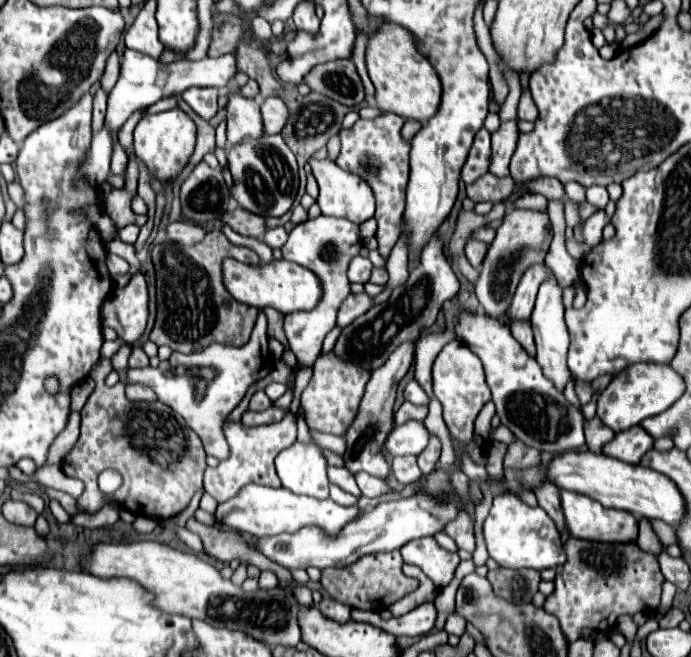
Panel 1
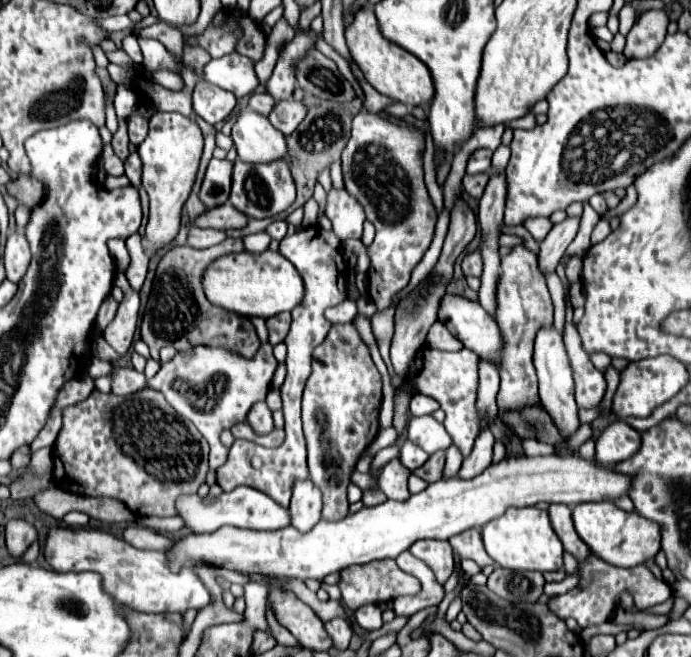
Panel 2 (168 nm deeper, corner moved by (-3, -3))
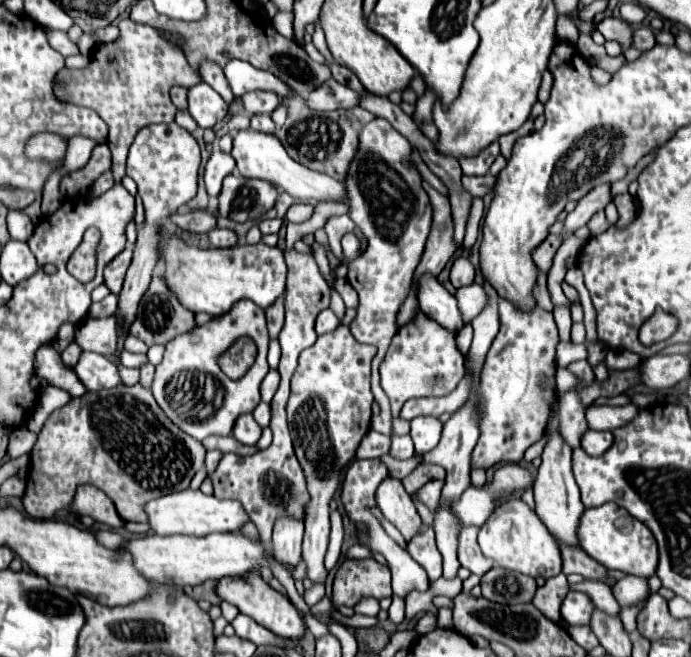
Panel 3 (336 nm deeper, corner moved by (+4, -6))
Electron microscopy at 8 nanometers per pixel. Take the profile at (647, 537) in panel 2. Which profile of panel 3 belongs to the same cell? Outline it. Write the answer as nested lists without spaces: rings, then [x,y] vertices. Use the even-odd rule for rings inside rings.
[[[614,502],[584,510],[578,522],[578,544],[588,556],[592,556],[608,570],[622,570],[626,574],[650,578],[658,566],[656,538],[652,536],[648,526],[630,516],[624,508]]]

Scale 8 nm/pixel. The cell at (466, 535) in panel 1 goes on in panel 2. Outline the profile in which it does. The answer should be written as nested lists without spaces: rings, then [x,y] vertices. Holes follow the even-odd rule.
[[[471,529],[471,531],[465,531],[461,535],[455,535],[455,537],[449,539],[449,543],[451,543],[453,551],[459,553],[461,559],[473,559],[479,567],[495,565],[495,561],[483,549],[481,531],[477,531],[477,529]]]

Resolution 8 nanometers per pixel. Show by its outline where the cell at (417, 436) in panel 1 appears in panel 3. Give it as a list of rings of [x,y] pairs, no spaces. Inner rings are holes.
[[[428,416],[414,418],[410,436],[414,440],[416,454],[426,454],[432,448],[436,448],[436,444],[440,442],[440,432],[442,432],[442,424],[438,418],[428,418]]]

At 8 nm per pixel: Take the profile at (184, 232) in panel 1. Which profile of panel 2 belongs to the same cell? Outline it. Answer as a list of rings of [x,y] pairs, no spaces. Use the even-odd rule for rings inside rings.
[[[193,225],[189,229],[189,239],[187,243],[195,249],[207,249],[207,247],[213,247],[213,245],[219,245],[223,239],[227,237],[225,231],[219,231],[219,229],[201,229],[197,225]]]

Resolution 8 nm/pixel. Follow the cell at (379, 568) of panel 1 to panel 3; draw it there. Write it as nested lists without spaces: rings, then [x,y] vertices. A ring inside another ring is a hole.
[[[374,558],[344,560],[334,578],[332,602],[352,608],[368,596],[376,600],[392,596],[388,566],[378,564]]]

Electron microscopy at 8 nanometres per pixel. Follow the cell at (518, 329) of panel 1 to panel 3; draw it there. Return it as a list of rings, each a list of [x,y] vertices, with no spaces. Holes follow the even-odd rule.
[[[500,298],[498,304],[500,304],[500,332],[486,356],[486,364],[482,370],[482,386],[480,386],[484,418],[480,422],[480,440],[472,454],[472,466],[478,468],[490,468],[500,462],[520,462],[524,458],[524,452],[542,438],[548,418],[550,394],[538,388],[538,380],[542,376],[546,378],[554,376],[556,370],[554,348],[558,344],[558,330],[552,312],[546,312],[540,306],[534,306],[530,310],[520,310],[516,308],[516,304],[504,298]]]

